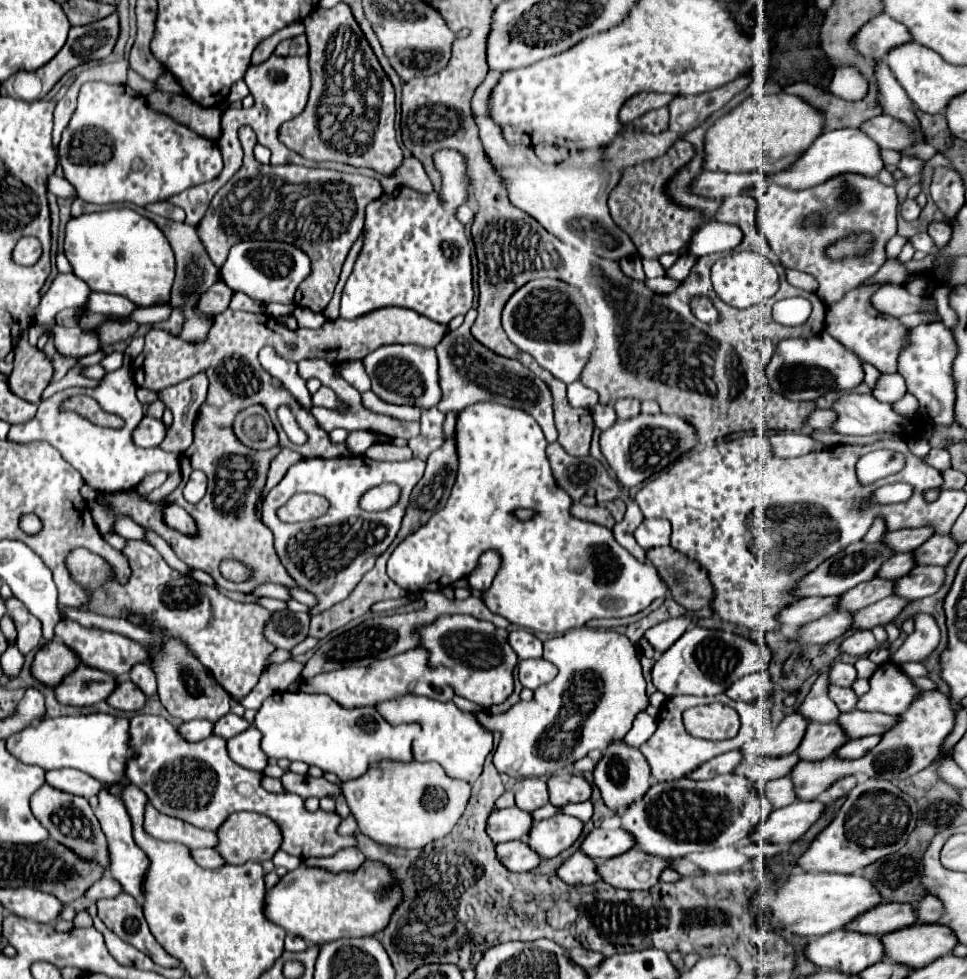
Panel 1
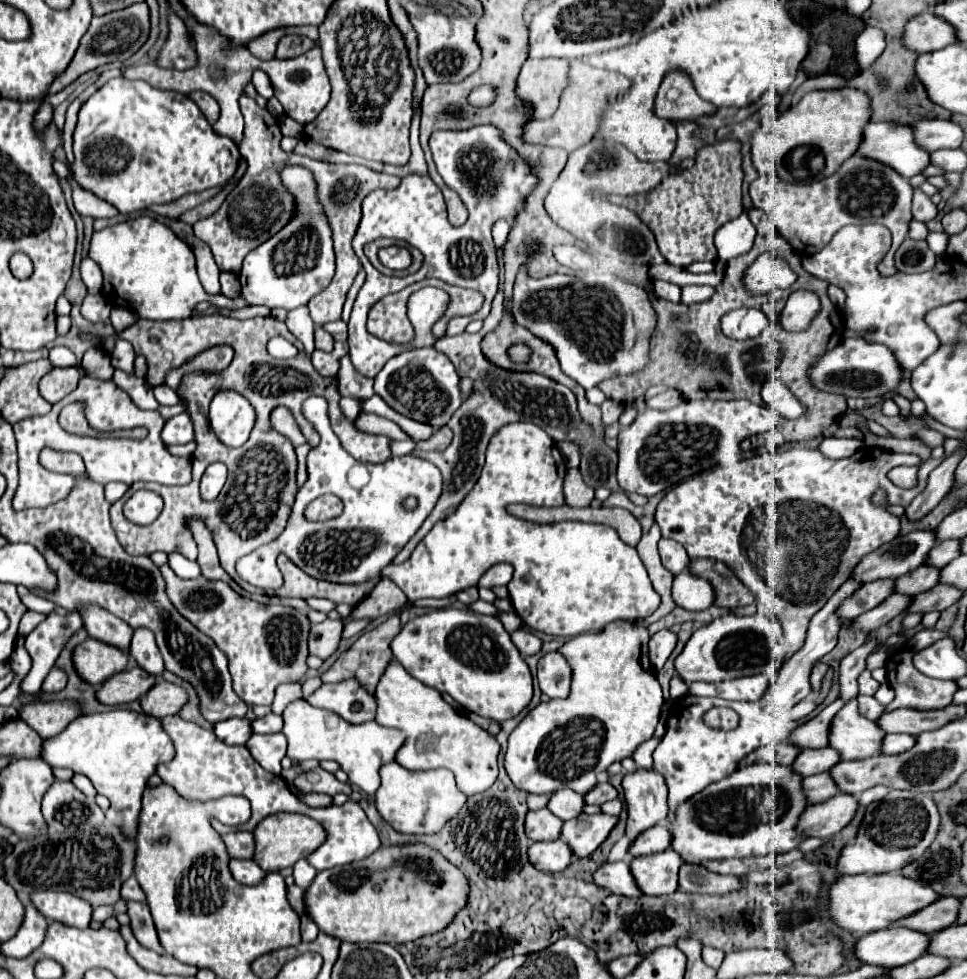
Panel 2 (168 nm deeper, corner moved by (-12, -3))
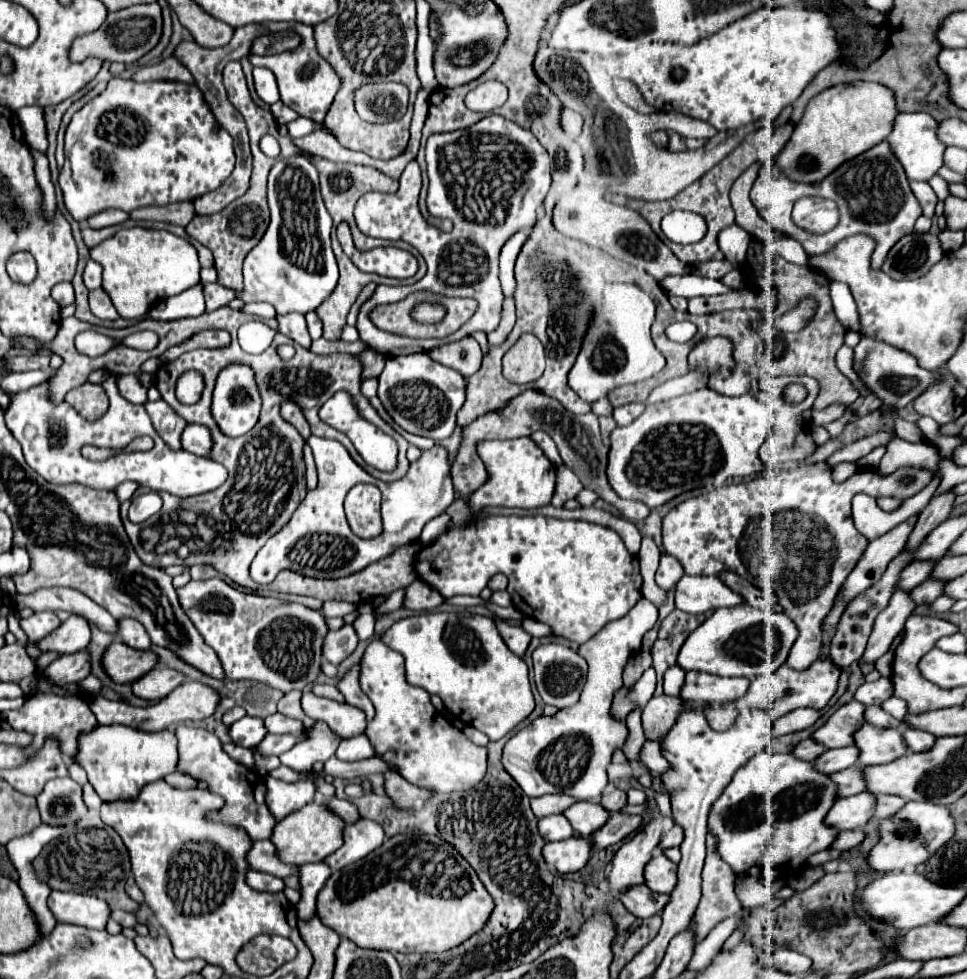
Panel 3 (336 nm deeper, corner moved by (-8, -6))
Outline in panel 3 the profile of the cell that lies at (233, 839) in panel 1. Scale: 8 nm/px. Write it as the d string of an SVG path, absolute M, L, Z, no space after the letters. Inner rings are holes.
M306 804L302 810L296 810L276 822L272 830L272 842L276 846L278 858L290 866L304 866L308 862L322 862L328 854L342 846L342 828L344 822L332 814L326 806L320 804Z

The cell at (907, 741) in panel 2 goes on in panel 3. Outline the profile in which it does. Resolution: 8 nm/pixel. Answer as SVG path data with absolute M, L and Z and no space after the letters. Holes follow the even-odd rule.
M902 730L902 740L906 742L908 752L922 752L934 744L934 736L922 730Z

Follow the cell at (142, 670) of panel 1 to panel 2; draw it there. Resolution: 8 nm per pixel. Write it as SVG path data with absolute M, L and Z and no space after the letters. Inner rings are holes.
M138 627L134 629L134 635L132 635L132 641L130 641L130 655L132 659L146 671L150 671L150 675L162 675L164 671L164 661L162 661L162 655L156 647L156 641L154 641L154 635L152 631L144 629L144 627Z

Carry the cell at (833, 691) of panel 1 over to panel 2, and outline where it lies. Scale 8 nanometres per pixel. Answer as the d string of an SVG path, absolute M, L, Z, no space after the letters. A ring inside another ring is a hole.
M858 695L858 711L860 715L864 715L866 719L878 721L882 717L882 713L886 711L884 705L880 705L874 697L866 697L866 695Z

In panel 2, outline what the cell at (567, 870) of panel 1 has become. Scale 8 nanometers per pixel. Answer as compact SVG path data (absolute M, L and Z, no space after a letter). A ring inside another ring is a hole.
M624 861L602 865L594 873L594 883L610 889L616 895L624 895L624 897L642 897L644 895L642 891L638 891L634 875L630 875L630 865Z

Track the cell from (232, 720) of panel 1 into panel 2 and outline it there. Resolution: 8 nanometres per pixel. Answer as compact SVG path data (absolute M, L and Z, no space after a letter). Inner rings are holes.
M268 713L266 717L252 721L252 731L254 733L278 733L278 731L282 731L282 725L284 725L282 715Z

